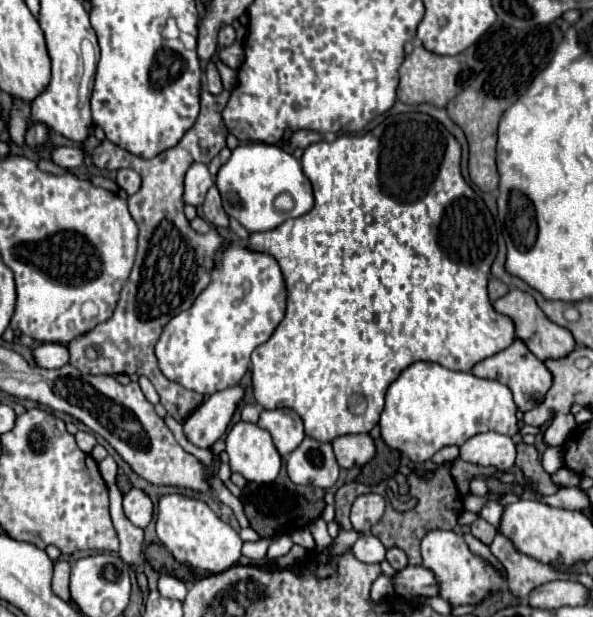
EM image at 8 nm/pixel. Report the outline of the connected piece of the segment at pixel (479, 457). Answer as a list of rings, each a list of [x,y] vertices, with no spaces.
[[[486,431],[474,435],[460,447],[460,459],[476,465],[492,465],[500,471],[508,471],[516,459],[516,445],[510,437]]]

